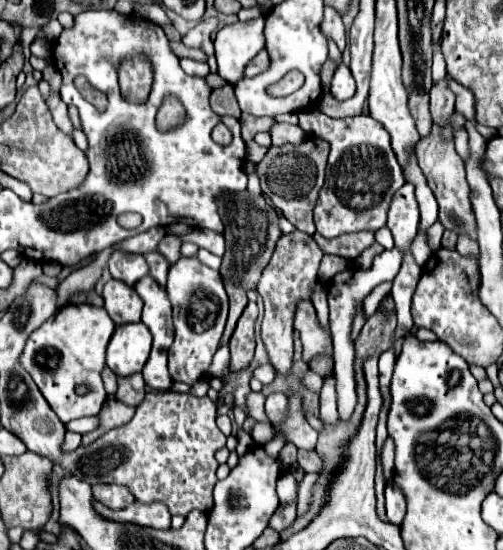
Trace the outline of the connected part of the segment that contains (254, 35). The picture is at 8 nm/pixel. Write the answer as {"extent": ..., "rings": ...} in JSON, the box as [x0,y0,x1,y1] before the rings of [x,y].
{"extent":[215,16,265,84],"rings":[[[265,16],[249,22],[235,22],[217,32],[215,58],[219,64],[219,76],[229,84],[243,78],[243,68],[265,48]]]}

